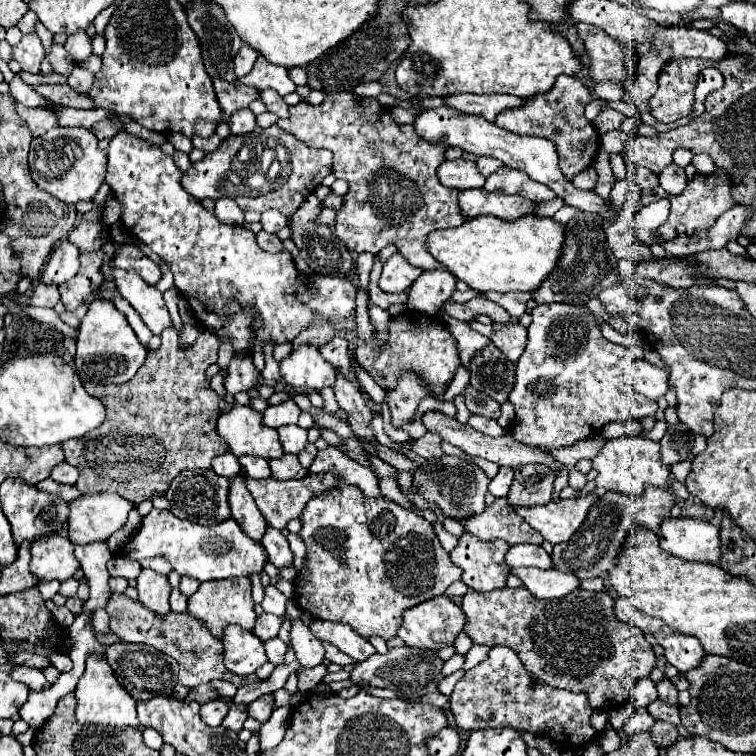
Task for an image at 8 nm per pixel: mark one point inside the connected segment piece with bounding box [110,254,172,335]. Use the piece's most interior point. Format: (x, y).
(148, 302)

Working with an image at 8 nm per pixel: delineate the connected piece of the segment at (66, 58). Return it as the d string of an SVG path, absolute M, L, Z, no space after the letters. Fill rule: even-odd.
M52 41L50 53L48 53L48 59L50 59L50 65L56 73L70 75L70 71L74 69L74 59L70 57L70 53L64 49L64 45L58 45L54 41Z

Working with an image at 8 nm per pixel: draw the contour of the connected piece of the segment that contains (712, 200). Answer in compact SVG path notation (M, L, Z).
M720 171L712 173L712 175L696 175L692 181L688 181L684 193L680 195L668 195L662 187L654 187L648 191L642 191L642 205L648 205L656 199L670 199L670 217L666 221L666 225L660 227L660 235L664 239L672 239L676 235L688 235L692 237L698 229L710 229L714 225L714 221L730 207L736 205L736 201L730 197L730 181L728 177L720 175Z

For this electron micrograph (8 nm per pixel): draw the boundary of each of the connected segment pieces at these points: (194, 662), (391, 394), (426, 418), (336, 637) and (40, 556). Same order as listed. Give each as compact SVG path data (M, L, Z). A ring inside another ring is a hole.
M114 593L108 599L106 613L110 617L110 631L116 633L122 641L146 643L146 645L152 645L158 651L174 657L180 665L180 683L190 687L190 689L200 685L200 683L214 681L214 679L234 683L236 687L260 681L256 675L240 677L240 675L230 673L222 665L222 641L212 636L198 619L192 617L186 611L184 613L170 613L170 617L154 617L154 613L150 613L138 601L130 601L128 597Z
M412 371L402 373L396 381L396 387L388 389L384 399L390 407L392 427L400 429L406 423L410 423L416 415L420 401L426 397L434 397L434 391L426 385L426 381L418 373Z
M428 411L422 415L422 423L426 425L426 429L430 431L436 431L444 437L446 443L452 443L456 447L460 447L462 451L470 453L470 455L476 455L476 457L482 457L482 459L488 459L496 465L506 465L506 467L520 467L520 465L526 465L526 463L534 463L534 465L546 465L550 467L552 471L556 471L556 483L554 483L554 499L560 499L560 491L568 485L568 467L564 463L560 463L558 459L554 459L550 453L542 451L542 449L536 449L536 447L528 447L528 445L522 445L518 441L514 441L510 435L504 435L504 437L488 437L488 435L482 435L478 433L476 429L472 429L470 425L460 425L454 417L446 417L444 413L436 413L436 411Z
M316 619L310 625L312 635L318 641L326 641L330 645L334 645L336 649L340 649L342 653L350 655L354 661L364 661L366 657L370 657L374 651L374 647L368 643L368 639L360 637L356 631L352 631L348 625L342 623L332 623L332 621L322 621Z
M58 533L38 537L32 543L30 553L30 571L44 581L66 581L80 569L78 559L74 557L74 545Z

